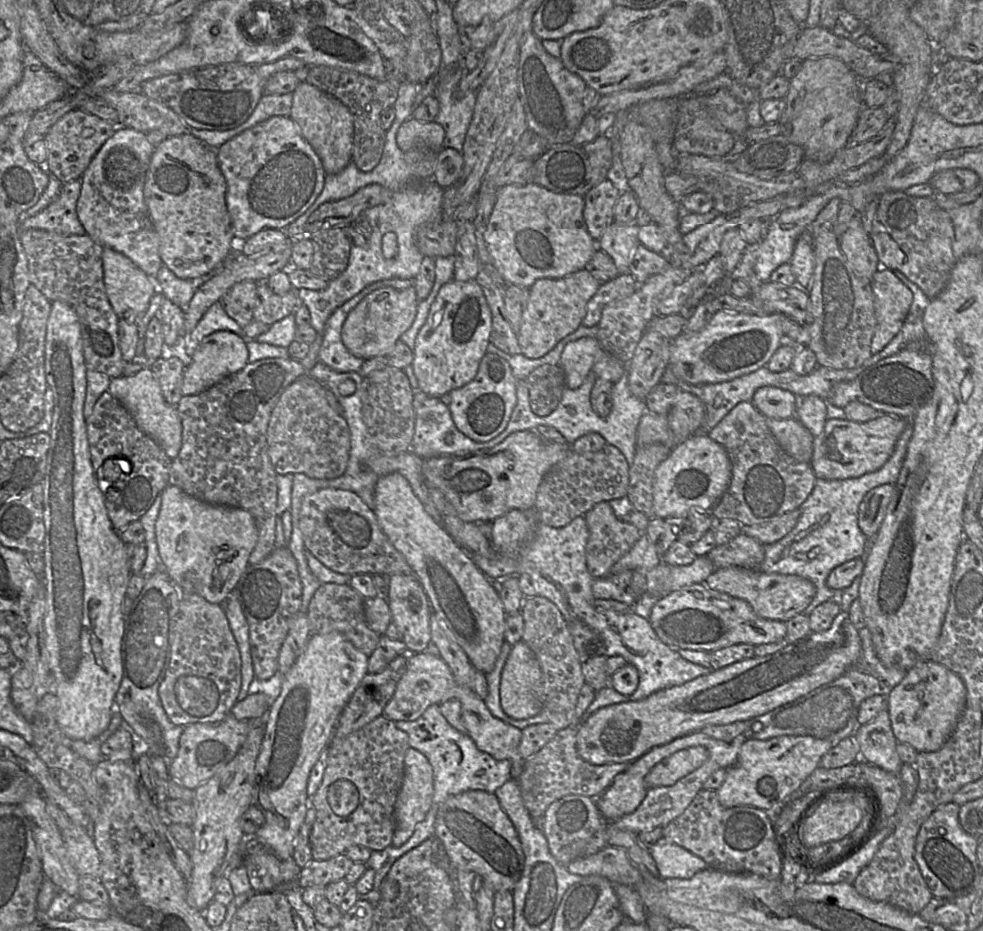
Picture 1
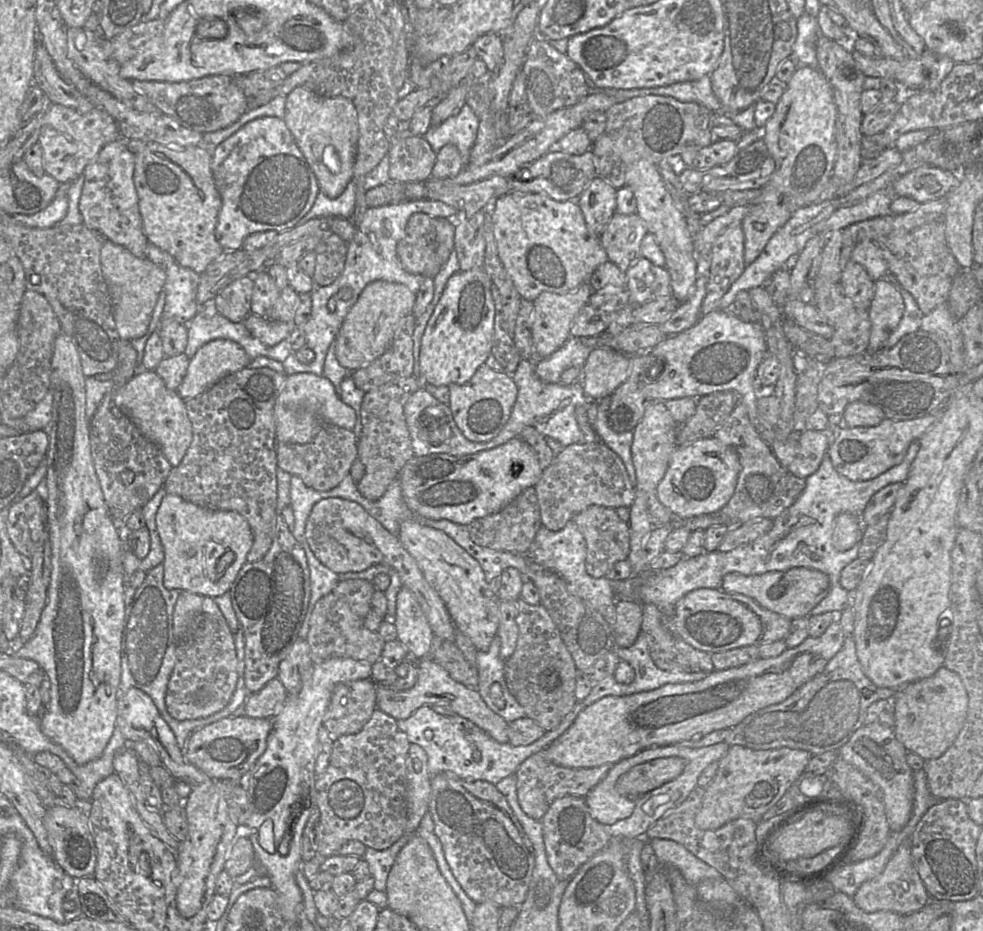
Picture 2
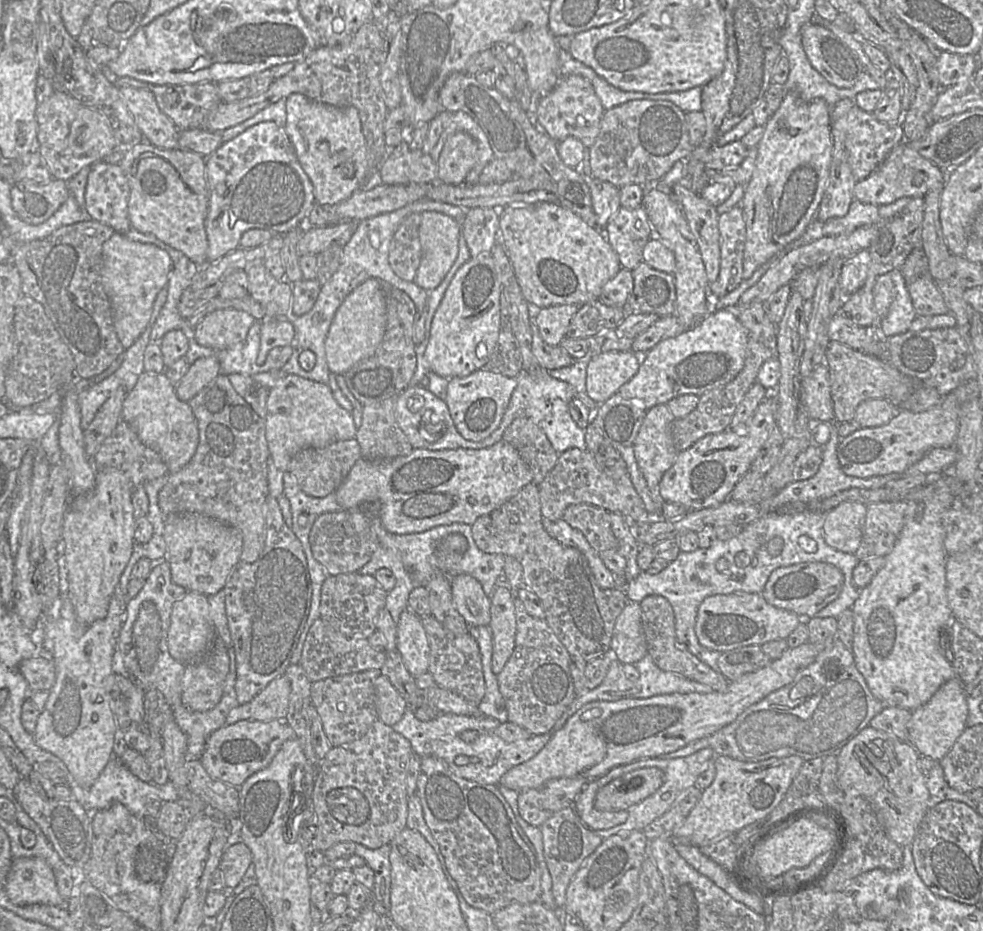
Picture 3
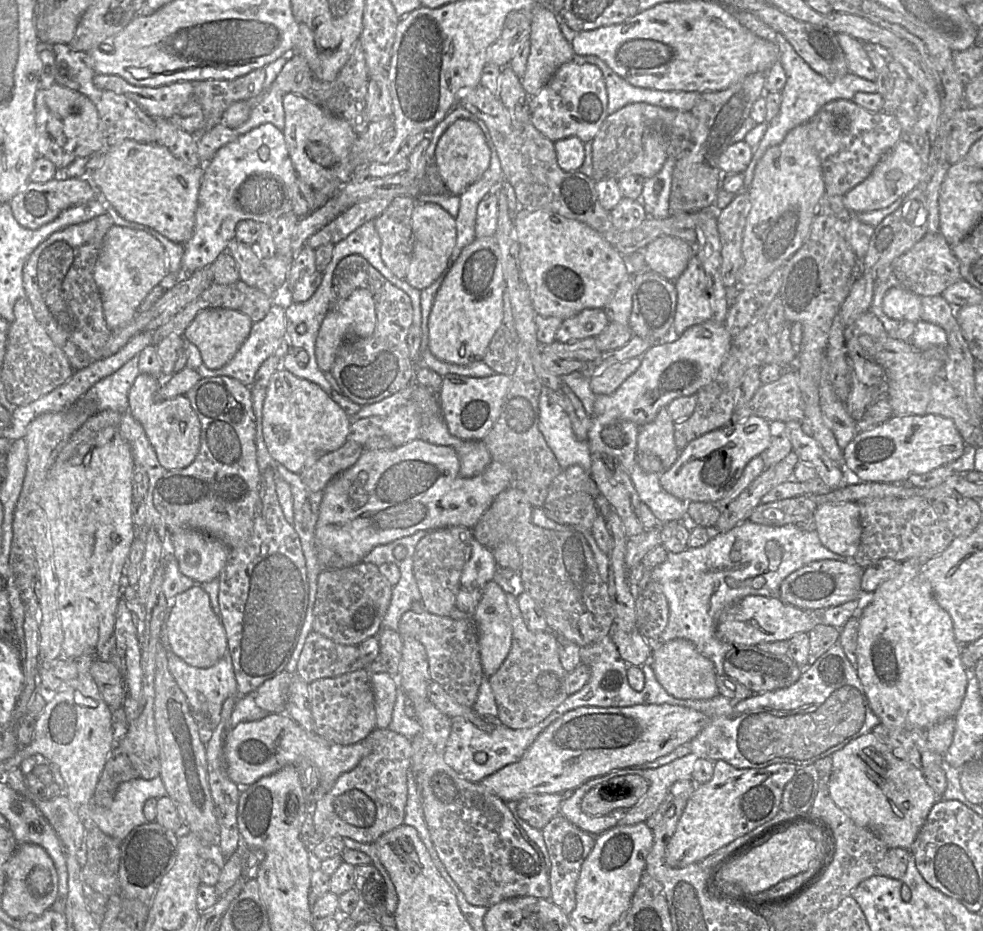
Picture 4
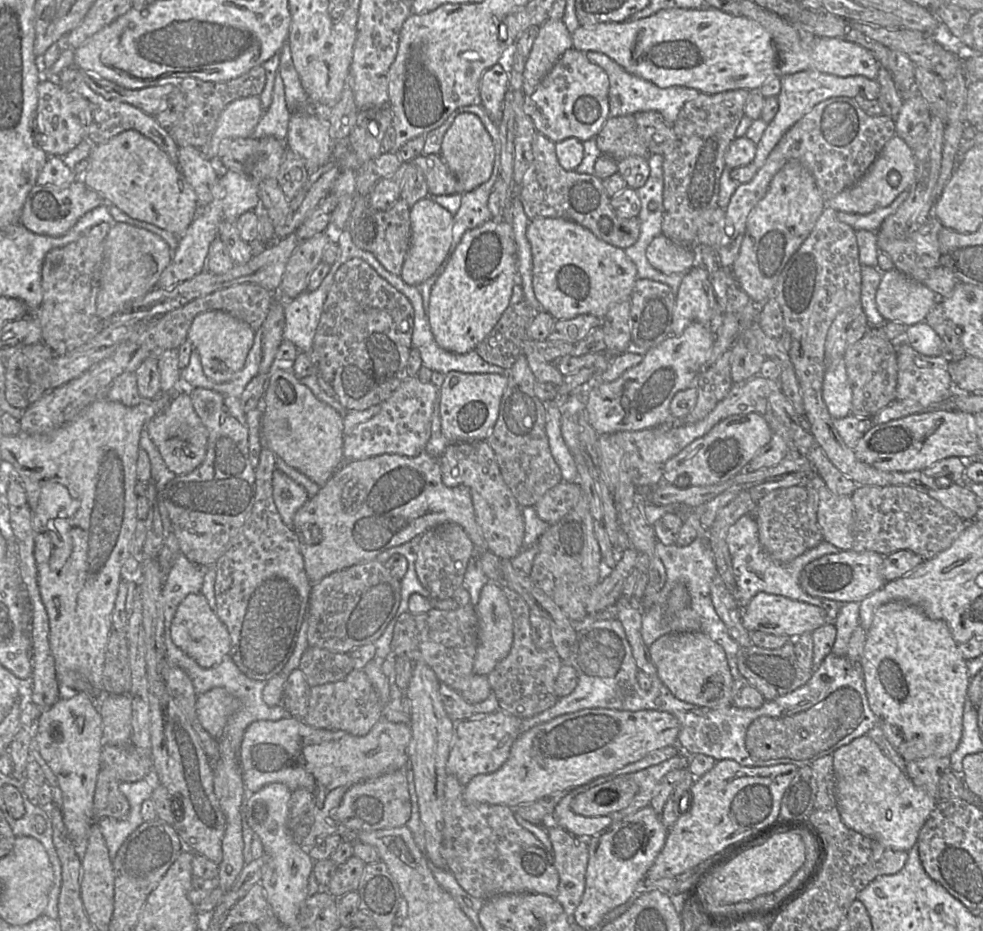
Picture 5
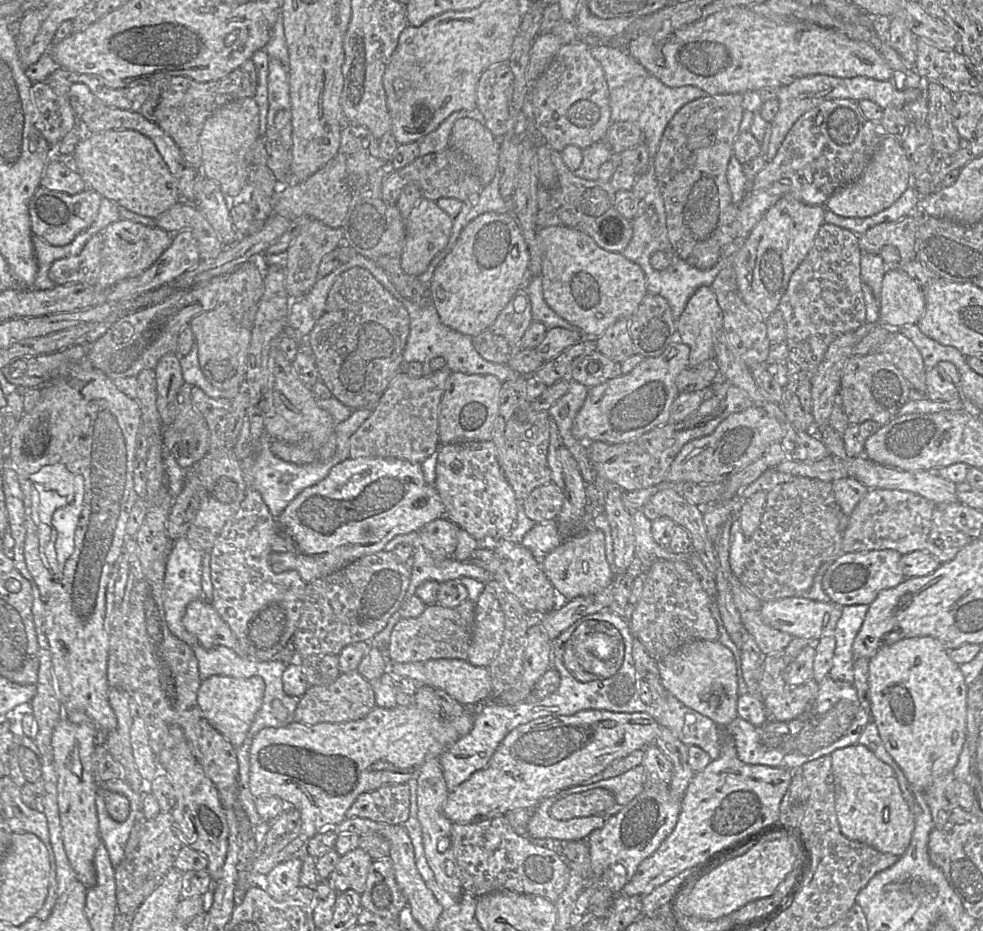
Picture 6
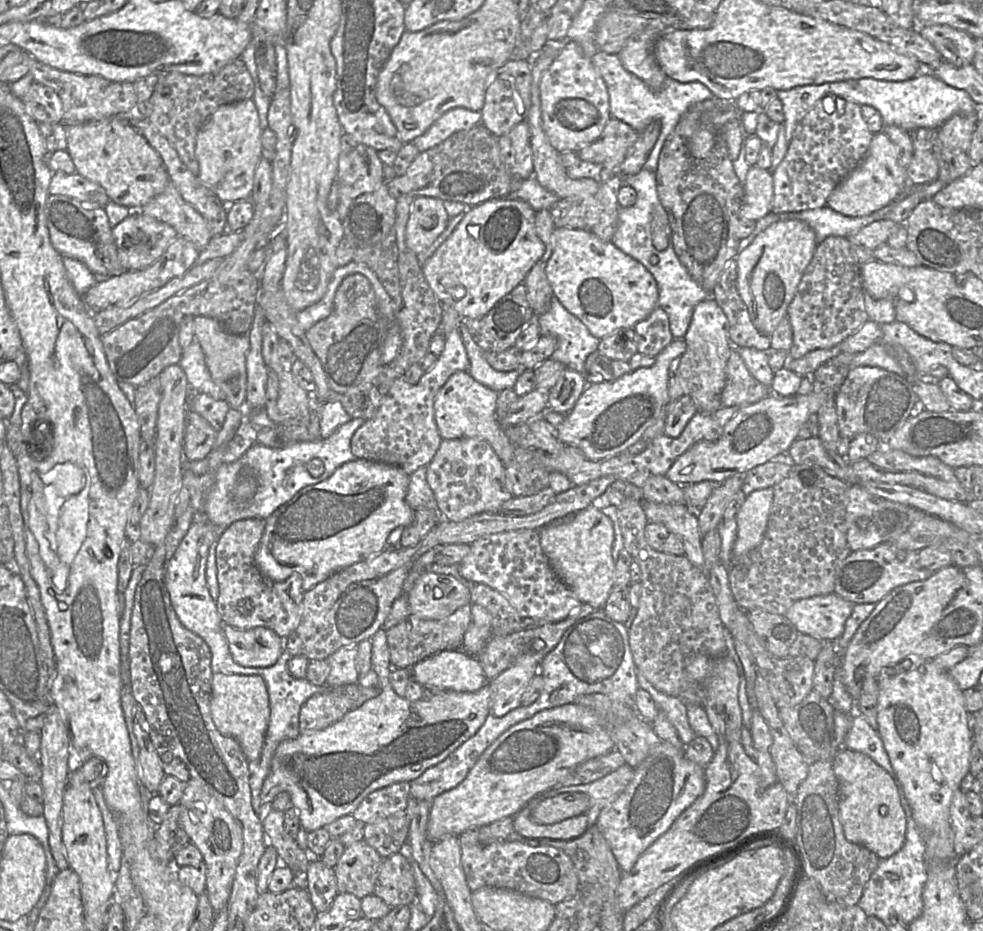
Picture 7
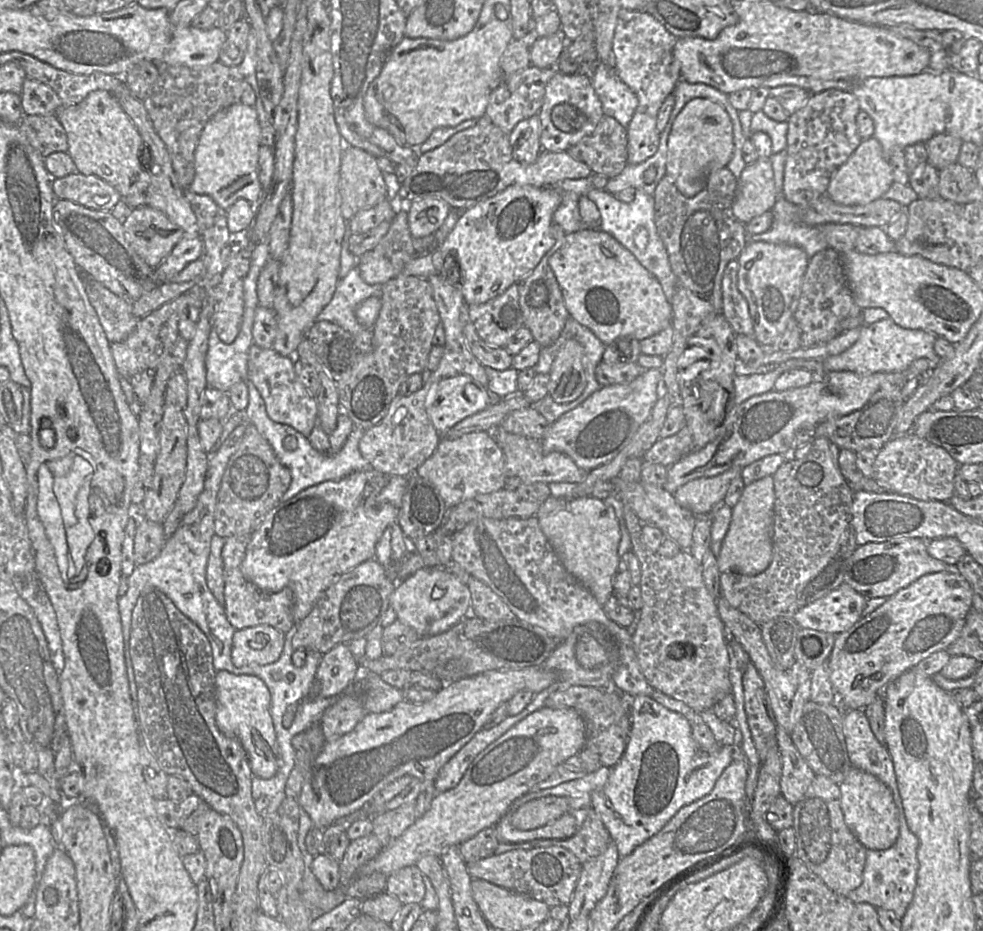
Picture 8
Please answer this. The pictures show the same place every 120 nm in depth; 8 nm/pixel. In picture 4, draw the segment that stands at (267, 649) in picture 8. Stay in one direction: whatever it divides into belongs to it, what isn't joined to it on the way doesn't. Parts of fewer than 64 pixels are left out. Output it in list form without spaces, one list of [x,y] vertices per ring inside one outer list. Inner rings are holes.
[[[197,584],[178,594],[167,624],[171,650],[187,664],[208,668],[219,662],[228,652],[228,641],[222,621],[214,613],[208,593]]]

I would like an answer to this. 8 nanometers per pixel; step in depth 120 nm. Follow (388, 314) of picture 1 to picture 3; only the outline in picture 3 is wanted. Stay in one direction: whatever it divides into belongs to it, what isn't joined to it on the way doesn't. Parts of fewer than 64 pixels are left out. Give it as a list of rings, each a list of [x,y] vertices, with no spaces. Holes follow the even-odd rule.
[[[369,278],[358,285],[337,309],[325,339],[328,369],[344,374],[358,362],[374,354],[386,331],[386,299],[382,282]]]

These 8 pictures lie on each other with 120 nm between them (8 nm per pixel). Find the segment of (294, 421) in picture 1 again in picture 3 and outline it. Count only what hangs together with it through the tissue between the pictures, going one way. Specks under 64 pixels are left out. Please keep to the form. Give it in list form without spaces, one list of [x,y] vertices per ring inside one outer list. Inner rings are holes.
[[[356,438],[334,442],[323,448],[305,448],[297,452],[289,462],[288,472],[292,473],[307,494],[325,497],[341,485],[355,462],[361,458],[360,446]]]

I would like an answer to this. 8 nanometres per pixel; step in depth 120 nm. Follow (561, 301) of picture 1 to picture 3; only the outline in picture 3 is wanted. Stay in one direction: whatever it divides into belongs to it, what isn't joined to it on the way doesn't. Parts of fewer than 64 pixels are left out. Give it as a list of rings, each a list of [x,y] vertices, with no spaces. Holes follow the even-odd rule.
[[[555,305],[539,310],[535,322],[543,341],[550,346],[559,346],[567,333],[572,317],[581,305]]]

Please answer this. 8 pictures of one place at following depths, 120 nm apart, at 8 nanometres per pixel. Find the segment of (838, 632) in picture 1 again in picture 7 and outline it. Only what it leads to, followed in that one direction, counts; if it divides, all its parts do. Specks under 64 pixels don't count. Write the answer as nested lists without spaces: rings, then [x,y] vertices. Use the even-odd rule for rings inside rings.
[[[570,703],[542,710],[500,735],[482,753],[458,786],[432,800],[427,822],[427,837],[432,842],[449,835],[458,837],[465,831],[487,826],[505,817],[513,817],[536,795],[558,788],[559,782],[571,774],[577,766],[614,748],[611,733],[600,723],[599,717],[592,709]]]

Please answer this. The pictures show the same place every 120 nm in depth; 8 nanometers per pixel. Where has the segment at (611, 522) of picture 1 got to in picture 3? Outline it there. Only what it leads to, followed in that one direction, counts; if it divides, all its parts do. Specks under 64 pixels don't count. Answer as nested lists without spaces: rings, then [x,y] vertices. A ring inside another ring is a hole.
[[[585,503],[573,504],[566,508],[562,519],[581,531],[597,553],[618,549],[619,544],[610,524],[610,514],[605,509]]]

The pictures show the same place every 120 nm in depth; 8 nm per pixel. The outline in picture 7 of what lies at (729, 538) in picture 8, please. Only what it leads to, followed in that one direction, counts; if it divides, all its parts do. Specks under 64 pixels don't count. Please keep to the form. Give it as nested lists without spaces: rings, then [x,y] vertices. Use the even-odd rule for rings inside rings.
[[[774,488],[753,491],[746,496],[736,515],[737,539],[732,548],[732,559],[738,561],[760,544],[767,529]]]

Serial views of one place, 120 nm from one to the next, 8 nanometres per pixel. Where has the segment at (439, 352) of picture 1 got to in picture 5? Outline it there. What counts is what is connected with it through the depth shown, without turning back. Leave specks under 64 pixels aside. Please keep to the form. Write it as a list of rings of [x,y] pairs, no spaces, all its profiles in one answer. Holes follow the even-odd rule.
[[[490,219],[464,233],[430,294],[428,318],[437,344],[457,354],[475,350],[507,309],[517,283],[518,260],[512,226]]]

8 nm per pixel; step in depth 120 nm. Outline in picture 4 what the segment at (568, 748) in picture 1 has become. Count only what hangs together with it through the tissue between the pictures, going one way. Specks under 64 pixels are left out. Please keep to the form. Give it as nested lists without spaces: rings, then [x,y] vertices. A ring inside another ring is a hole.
[[[534,794],[518,801],[516,812],[528,824],[542,829],[559,813],[567,794]]]

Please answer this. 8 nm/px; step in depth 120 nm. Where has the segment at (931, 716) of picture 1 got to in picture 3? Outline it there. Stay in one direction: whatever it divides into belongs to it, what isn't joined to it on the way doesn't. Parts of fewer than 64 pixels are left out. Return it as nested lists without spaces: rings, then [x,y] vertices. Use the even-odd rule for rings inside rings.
[[[956,676],[945,682],[927,703],[912,711],[908,723],[908,742],[917,750],[919,755],[939,762],[964,732],[967,717],[965,685]]]

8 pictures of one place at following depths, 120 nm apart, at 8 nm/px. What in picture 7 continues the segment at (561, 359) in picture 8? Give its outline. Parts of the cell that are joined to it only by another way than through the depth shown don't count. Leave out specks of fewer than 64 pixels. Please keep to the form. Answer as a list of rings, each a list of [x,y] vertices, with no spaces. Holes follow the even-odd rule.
[[[566,367],[555,386],[549,390],[548,407],[561,414],[569,413],[586,387],[583,375]]]

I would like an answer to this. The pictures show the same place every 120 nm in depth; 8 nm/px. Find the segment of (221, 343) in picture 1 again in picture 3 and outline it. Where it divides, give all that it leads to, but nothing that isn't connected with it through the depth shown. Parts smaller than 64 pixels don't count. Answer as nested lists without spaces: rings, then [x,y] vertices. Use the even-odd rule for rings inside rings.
[[[215,355],[197,359],[175,385],[179,400],[188,402],[220,374],[220,363]]]

